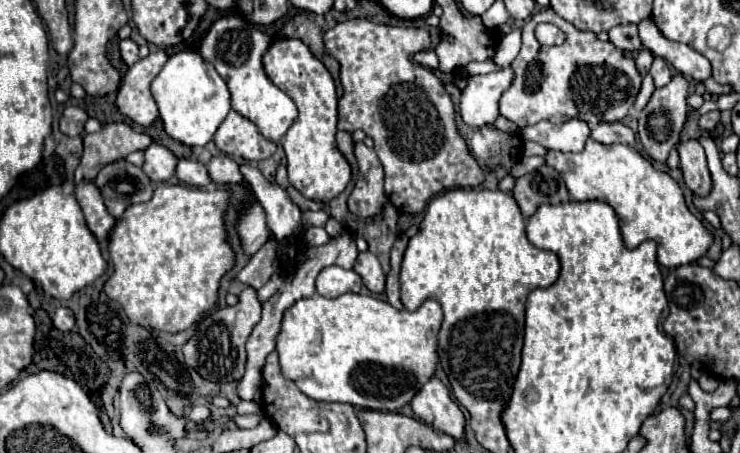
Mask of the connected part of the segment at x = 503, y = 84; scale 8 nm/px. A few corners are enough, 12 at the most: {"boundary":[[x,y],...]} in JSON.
{"boundary":[[510,68],[468,78],[460,98],[472,128],[494,124]]}

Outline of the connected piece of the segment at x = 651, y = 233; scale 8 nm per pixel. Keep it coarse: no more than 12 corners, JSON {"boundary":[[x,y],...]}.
{"boundary":[[634,148],[548,150],[572,200],[614,208],[628,248],[694,264],[712,232]]}

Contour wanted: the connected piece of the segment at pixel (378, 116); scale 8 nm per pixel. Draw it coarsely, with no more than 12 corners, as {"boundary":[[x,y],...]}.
{"boundary":[[428,30],[324,34],[338,130],[374,140],[384,190],[420,214],[482,168],[430,68]]}

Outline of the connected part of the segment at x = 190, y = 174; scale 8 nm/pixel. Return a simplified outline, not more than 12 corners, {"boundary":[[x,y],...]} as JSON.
{"boundary":[[178,160],[176,178],[190,186],[208,186],[202,162]]}

